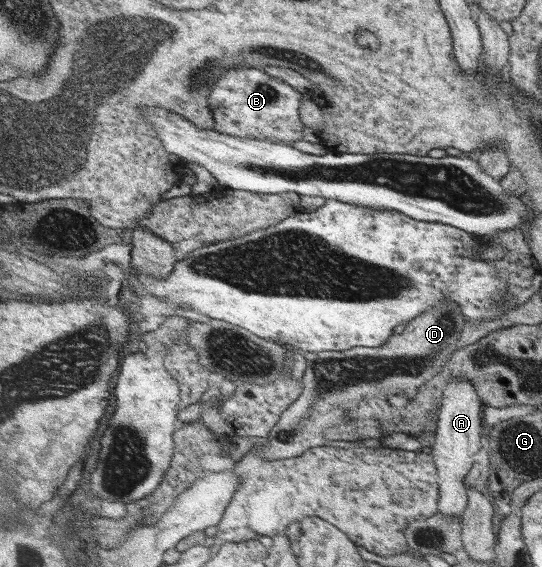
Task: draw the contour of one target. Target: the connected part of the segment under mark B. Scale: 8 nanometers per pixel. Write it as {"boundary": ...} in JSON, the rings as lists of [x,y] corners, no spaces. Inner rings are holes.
{"boundary":[[[252,67],[226,69],[217,80],[209,104],[215,113],[215,130],[230,136],[290,144],[304,138],[304,123],[298,109],[300,91],[291,84]]]}

